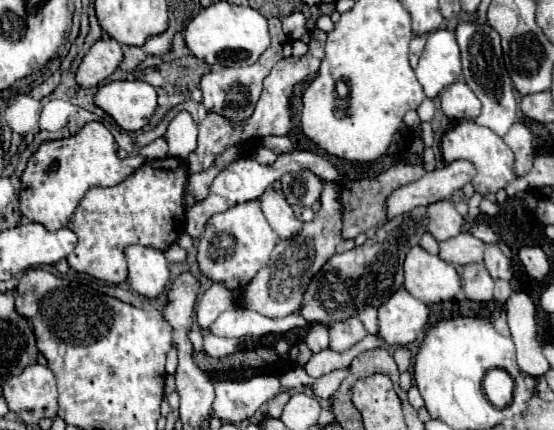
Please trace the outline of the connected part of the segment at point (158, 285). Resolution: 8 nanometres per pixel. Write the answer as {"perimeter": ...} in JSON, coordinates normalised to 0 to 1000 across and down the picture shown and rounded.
{"perimeter":[[[253,567],[227,577],[231,600],[231,656],[242,679],[264,693],[289,693],[300,684],[307,656],[303,605],[289,581],[264,577]]]}

